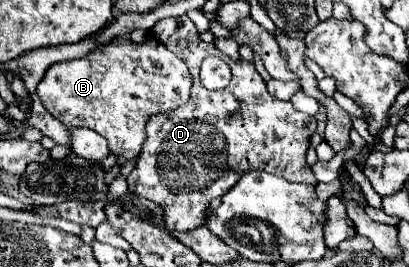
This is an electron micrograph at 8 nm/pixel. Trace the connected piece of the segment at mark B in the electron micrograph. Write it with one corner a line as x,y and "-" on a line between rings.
154,37
144,43
116,39
82,59
54,63
38,85
44,107
64,125
88,127
108,141
114,155
132,159
146,139
144,125
154,113
172,111
190,99
188,67

